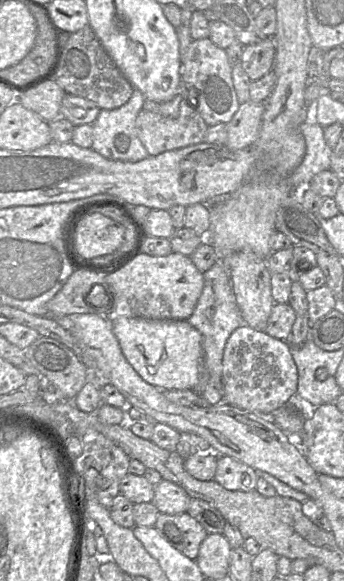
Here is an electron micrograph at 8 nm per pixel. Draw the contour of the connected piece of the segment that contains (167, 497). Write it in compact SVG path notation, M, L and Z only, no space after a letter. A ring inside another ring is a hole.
M162 479L154 486L153 505L160 513L176 515L187 512L191 497L179 485Z

